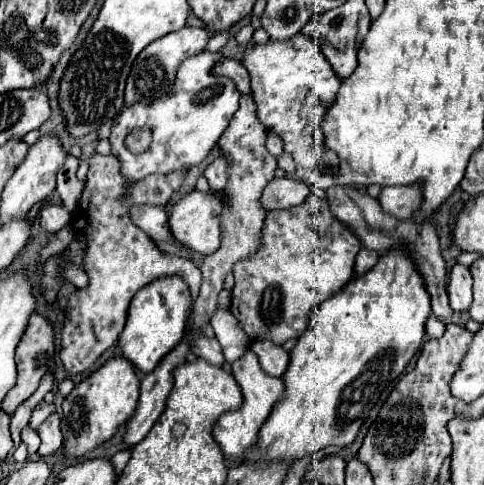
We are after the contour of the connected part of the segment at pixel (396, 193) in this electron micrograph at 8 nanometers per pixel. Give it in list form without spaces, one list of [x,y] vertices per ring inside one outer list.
[[[414,182],[410,186],[386,186],[382,188],[378,202],[382,202],[382,208],[388,214],[394,214],[400,220],[410,220],[420,212],[424,202],[422,188],[422,182]]]

